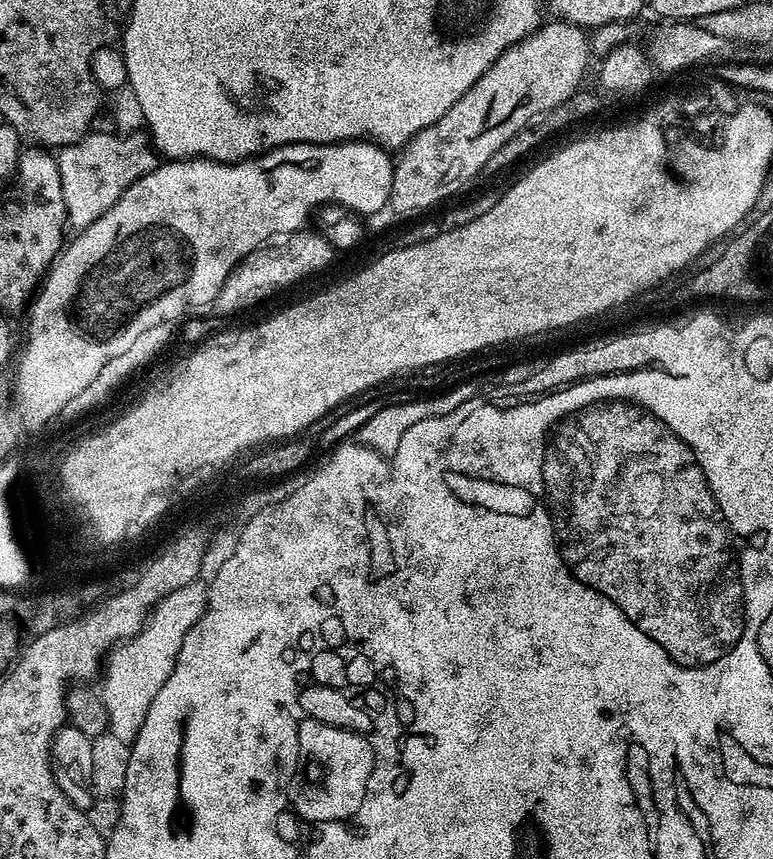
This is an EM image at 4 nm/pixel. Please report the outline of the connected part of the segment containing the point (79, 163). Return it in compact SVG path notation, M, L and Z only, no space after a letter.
M89 131L78 142L59 149L56 156L58 174L62 178L62 198L66 202L68 223L79 230L90 226L138 178L150 174L158 163L158 153L149 137L143 131L132 132L129 136L118 136L113 132Z

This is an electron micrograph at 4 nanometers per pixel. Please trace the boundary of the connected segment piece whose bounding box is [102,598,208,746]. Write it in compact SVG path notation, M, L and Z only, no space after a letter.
M162 598L148 613L144 629L137 636L123 641L122 647L117 646L107 653L102 668L102 695L108 711L108 732L119 741L131 746L134 738L138 738L138 730L142 730L146 722L146 710L150 710L150 702L154 702L158 690L166 686L166 678L170 678L174 670L178 650L182 650L182 642L186 642L186 634L190 634L194 622L202 618L207 607L208 600Z

